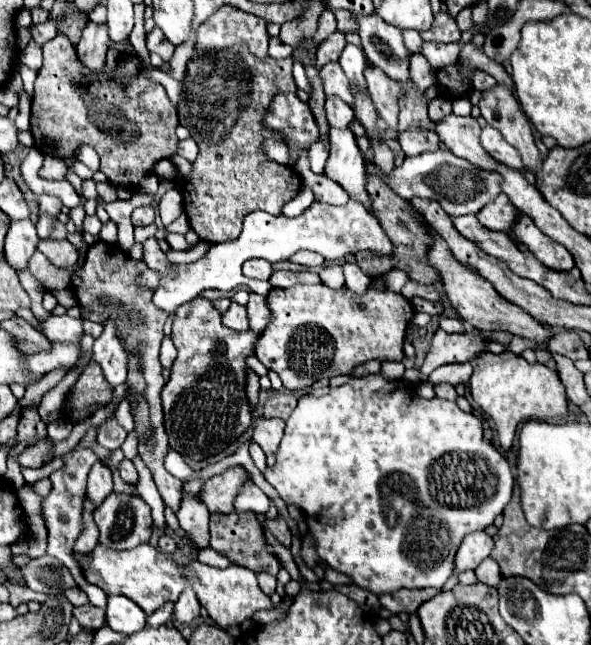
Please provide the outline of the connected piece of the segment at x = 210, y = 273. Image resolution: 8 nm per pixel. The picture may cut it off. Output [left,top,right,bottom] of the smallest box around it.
[154,201,392,315]

